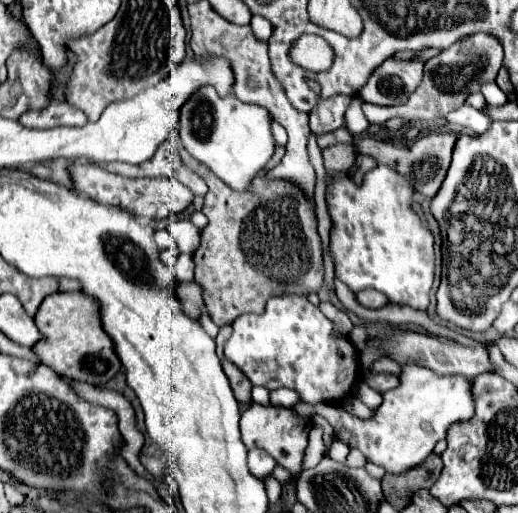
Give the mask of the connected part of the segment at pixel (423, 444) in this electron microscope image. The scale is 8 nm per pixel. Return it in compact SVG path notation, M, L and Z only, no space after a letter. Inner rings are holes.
M408 363L402 369L400 385L384 393L382 405L370 419L358 419L340 405L300 402L293 410L306 418L310 418L311 413L326 417L340 441L360 449L370 463L384 467L392 475L400 475L418 467L432 453L434 445L446 437L452 423L474 417L474 397L470 379L462 375L438 375L432 369Z

